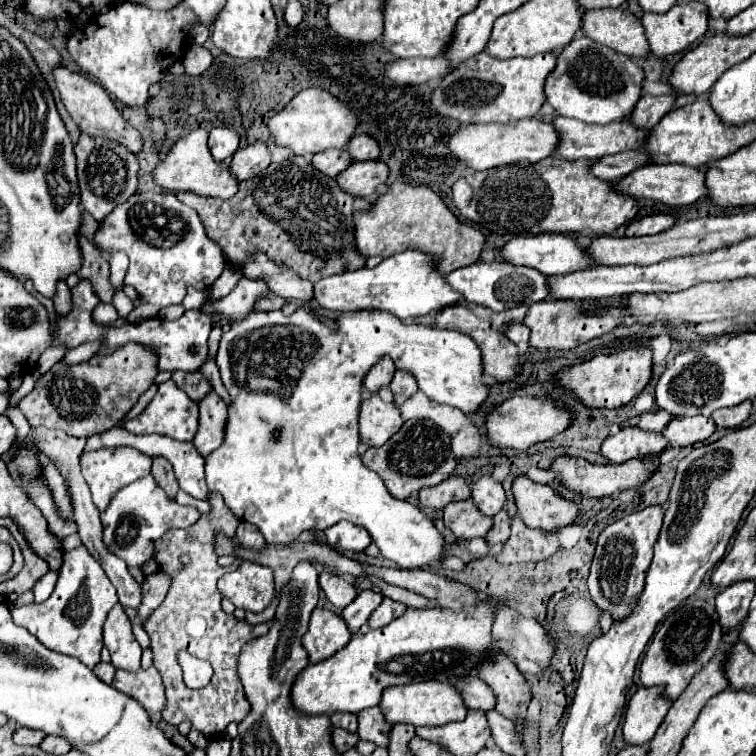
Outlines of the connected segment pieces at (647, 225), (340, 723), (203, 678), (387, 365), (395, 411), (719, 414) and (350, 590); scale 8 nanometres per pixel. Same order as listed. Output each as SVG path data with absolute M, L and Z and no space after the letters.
M648 215L648 217L642 217L638 221L632 221L628 227L626 227L626 233L628 237L644 237L644 235L656 235L660 231L666 231L674 225L674 217L670 215Z
M336 713L336 715L330 715L330 721L334 727L342 727L346 731L352 731L356 733L356 727L358 727L358 721L356 721L356 715L348 715L348 713Z
M184 649L178 652L177 659L183 674L187 674L189 686L192 689L200 689L210 683L213 675L213 668L210 663L190 655Z
M384 357L378 365L374 365L374 367L368 371L368 375L366 375L366 379L364 379L364 387L366 387L370 393L378 393L380 389L384 389L384 387L390 385L394 371L396 371L396 367L394 367L392 359Z
M378 395L362 401L360 409L360 441L368 447L380 447L402 425L400 409L394 403L384 403Z
M752 401L748 403L740 403L740 407L732 407L732 409L724 409L724 411L716 411L716 415L712 415L714 423L718 427L726 427L726 429L734 429L738 425L742 425L752 411Z
M322 571L320 573L320 587L322 591L326 593L326 599L336 605L338 609L344 609L348 603L352 603L356 599L356 589L354 585L350 585L346 579L334 575L334 573L328 573L328 571Z

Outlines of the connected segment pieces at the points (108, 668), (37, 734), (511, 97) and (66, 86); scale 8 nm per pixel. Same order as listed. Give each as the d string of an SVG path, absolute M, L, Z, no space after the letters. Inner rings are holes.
M98 663L98 665L94 667L94 673L96 673L104 683L110 683L110 681L112 681L114 671L116 671L116 667L114 667L112 663Z
M16 727L12 739L16 745L38 745L46 735L42 731L32 731L26 727Z
M478 53L476 57L460 63L444 79L440 79L432 93L430 105L438 115L458 119L460 123L510 123L516 119L534 117L544 103L542 85L554 65L554 53L534 55L530 59L514 57L508 61Z
M62 65L54 69L54 81L56 81L56 87L60 91L60 97L62 97L62 103L68 111L68 115L74 119L74 123L80 127L82 133L124 143L132 153L138 153L142 149L140 133L124 121L124 117L118 113L114 103L110 101L108 93L98 83L94 83L88 77L82 77L82 75L78 75L78 73L62 67Z

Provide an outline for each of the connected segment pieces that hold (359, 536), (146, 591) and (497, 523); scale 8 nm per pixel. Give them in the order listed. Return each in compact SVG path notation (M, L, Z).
M340 521L324 531L324 539L330 547L336 547L340 551L364 551L370 545L370 535L358 525L352 525L348 521Z
M152 573L144 579L142 587L142 603L138 607L138 617L144 621L148 615L164 601L164 595L168 591L170 579L164 577L164 573Z
M500 511L494 517L494 525L492 525L492 529L488 531L488 535L484 539L486 539L488 547L492 547L496 543L504 543L508 539L508 535L510 535L510 519L508 519L506 511Z

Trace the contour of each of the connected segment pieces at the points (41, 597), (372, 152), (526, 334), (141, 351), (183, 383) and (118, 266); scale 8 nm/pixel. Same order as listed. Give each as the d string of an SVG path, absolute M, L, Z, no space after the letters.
M50 571L50 573L46 573L44 577L42 577L42 581L38 581L36 585L34 585L34 597L36 597L36 603L42 603L42 601L46 601L48 597L50 597L50 593L54 591L54 585L56 585L56 573L54 571Z
M368 135L352 137L344 149L352 155L352 161L368 161L368 159L376 159L380 155L378 143Z
M510 325L508 329L506 329L506 335L508 335L508 339L512 341L512 343L516 343L516 345L528 345L528 339L530 339L530 331L528 331L528 327L526 325Z
M128 343L112 355L96 355L80 365L56 363L40 377L34 391L28 393L18 407L32 427L44 425L62 429L74 437L90 437L112 429L154 383L156 375L156 355L146 347Z
M174 371L174 373L172 373L172 381L174 381L180 389L184 389L184 391L188 393L188 397L194 399L194 401L200 401L200 399L212 389L210 383L208 383L198 371L194 371L194 373Z
M114 253L110 255L110 279L112 279L112 287L120 289L124 283L124 275L128 271L128 257L126 253Z

